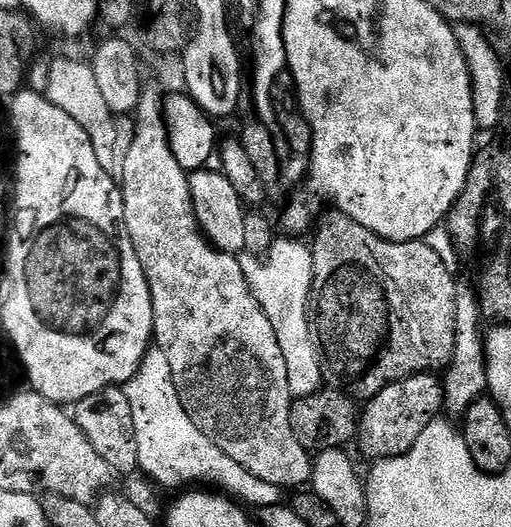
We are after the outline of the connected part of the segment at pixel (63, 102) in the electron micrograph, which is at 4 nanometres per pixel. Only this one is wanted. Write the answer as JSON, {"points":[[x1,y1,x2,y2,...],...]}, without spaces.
{"points":[[57,60,50,66,49,76,50,80,46,82,45,88,43,87,44,95,48,96,55,106,59,106,63,114,71,114,71,118,75,118,75,122,83,126,95,150,95,158,99,158,103,165,112,165,112,160,116,161,119,156,117,124,113,121,112,110,109,109,110,101,102,99,102,90,96,82,92,67,88,63,80,64,77,60]]}

